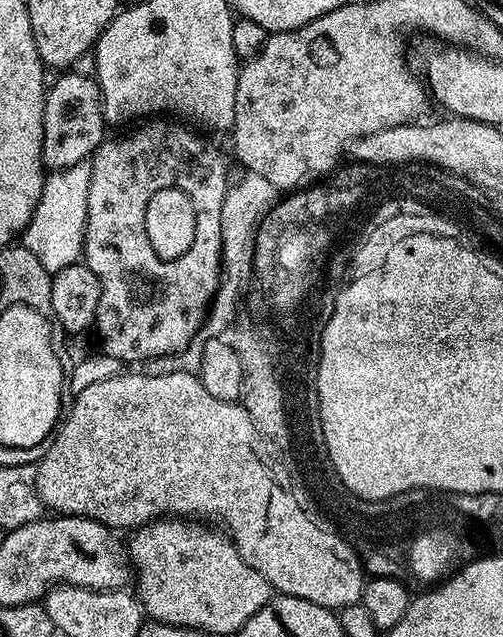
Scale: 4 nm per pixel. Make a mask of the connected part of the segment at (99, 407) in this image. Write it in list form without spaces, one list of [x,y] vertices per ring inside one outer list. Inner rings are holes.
[[[169,369],[163,371],[163,375],[115,373],[110,379],[98,381],[96,385],[89,385],[88,389],[73,396],[74,404],[71,405],[70,412],[68,410],[65,412],[60,426],[49,440],[45,457],[37,464],[38,493],[41,495],[43,504],[49,510],[51,507],[54,510],[51,512],[58,515],[79,515],[85,519],[103,523],[111,529],[117,529],[117,527],[137,529],[144,526],[145,523],[153,523],[155,519],[163,517],[185,517],[190,521],[213,521],[225,528],[230,540],[236,545],[240,557],[244,557],[244,561],[252,565],[252,569],[256,569],[256,573],[260,573],[260,577],[264,577],[264,581],[268,581],[268,585],[277,594],[300,597],[304,601],[312,601],[312,605],[331,609],[350,607],[359,602],[364,586],[364,578],[362,579],[364,568],[361,561],[358,560],[357,553],[350,548],[350,544],[337,531],[322,531],[322,527],[318,527],[318,523],[314,523],[310,515],[302,515],[302,507],[294,503],[294,495],[282,495],[282,491],[274,487],[274,479],[270,479],[270,471],[266,471],[270,463],[269,453],[265,449],[260,433],[256,433],[256,425],[252,425],[252,416],[246,411],[243,404],[219,401],[217,397],[212,397],[212,393],[204,389],[202,380],[197,374]]]

